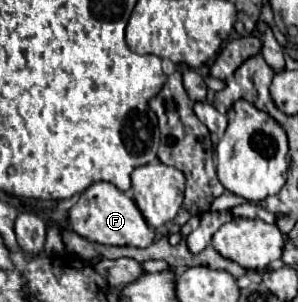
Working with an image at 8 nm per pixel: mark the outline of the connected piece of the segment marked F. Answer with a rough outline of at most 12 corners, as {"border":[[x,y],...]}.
{"border":[[96,182],[70,208],[76,234],[148,248],[154,230],[132,196]]}

